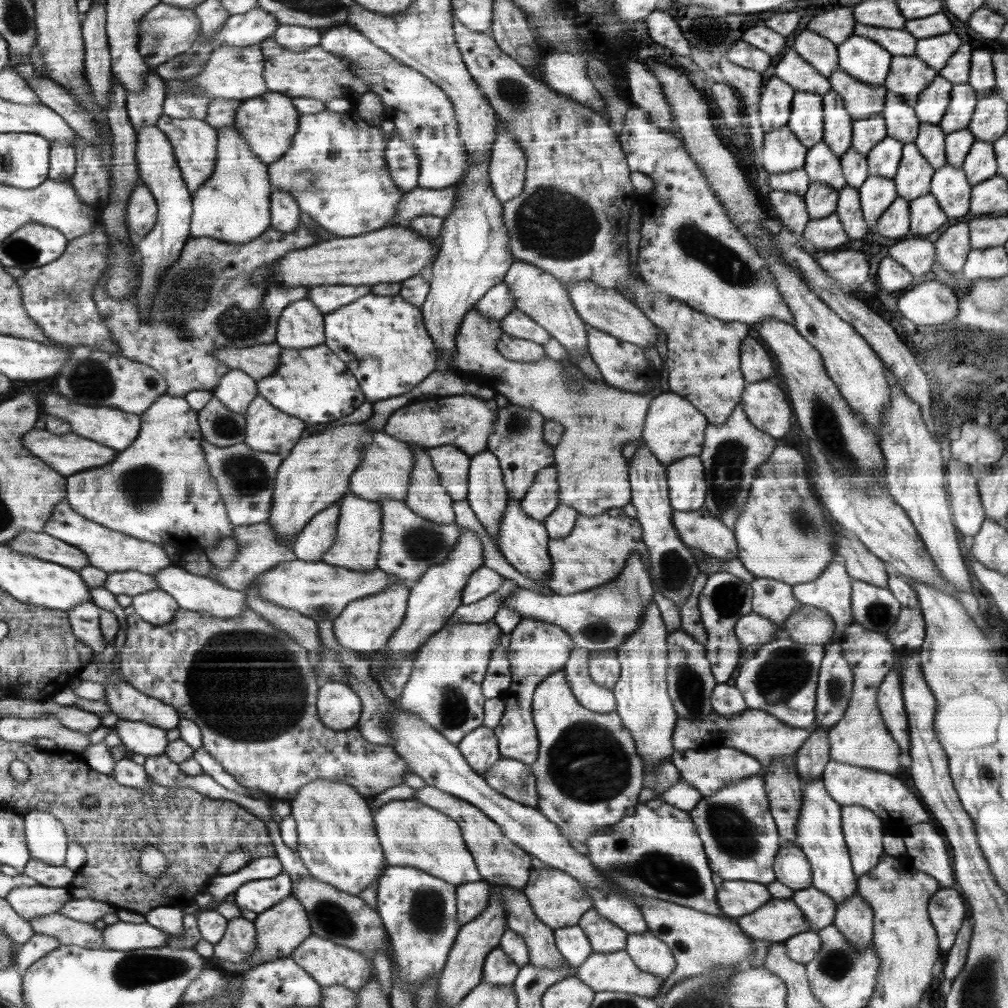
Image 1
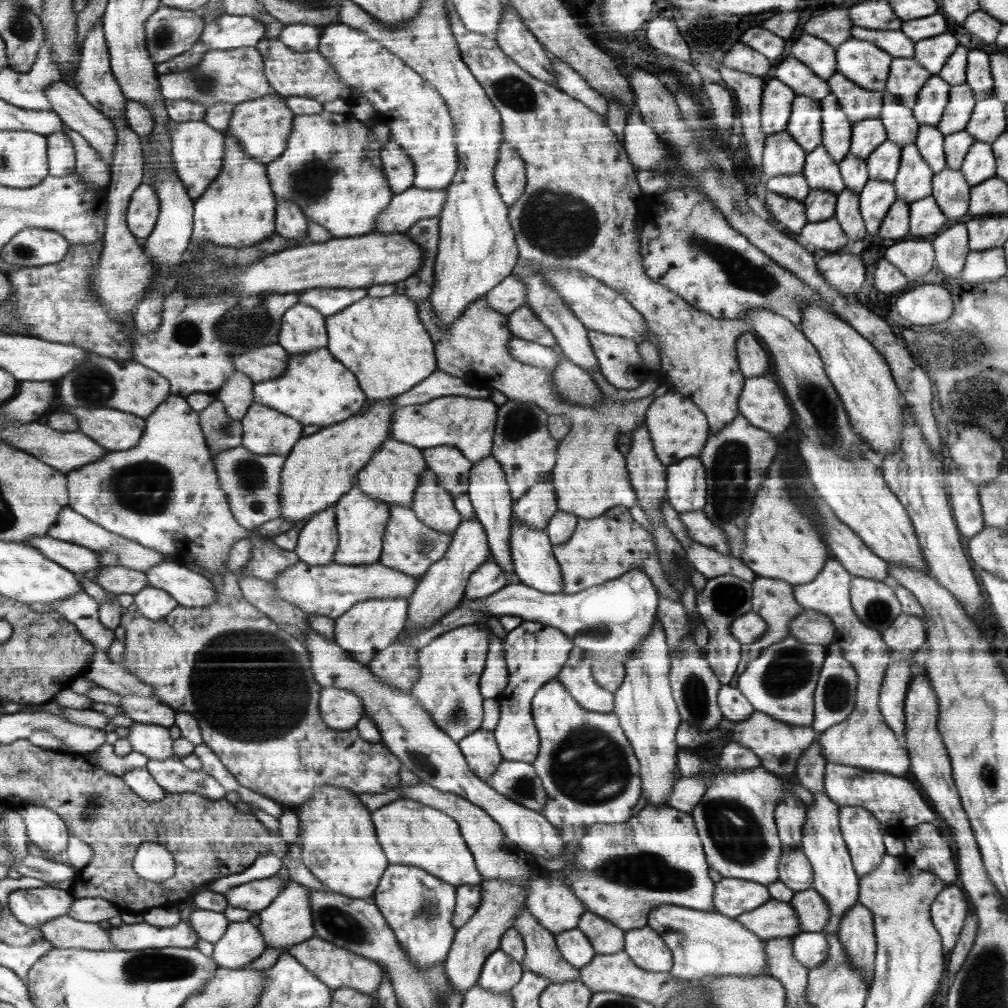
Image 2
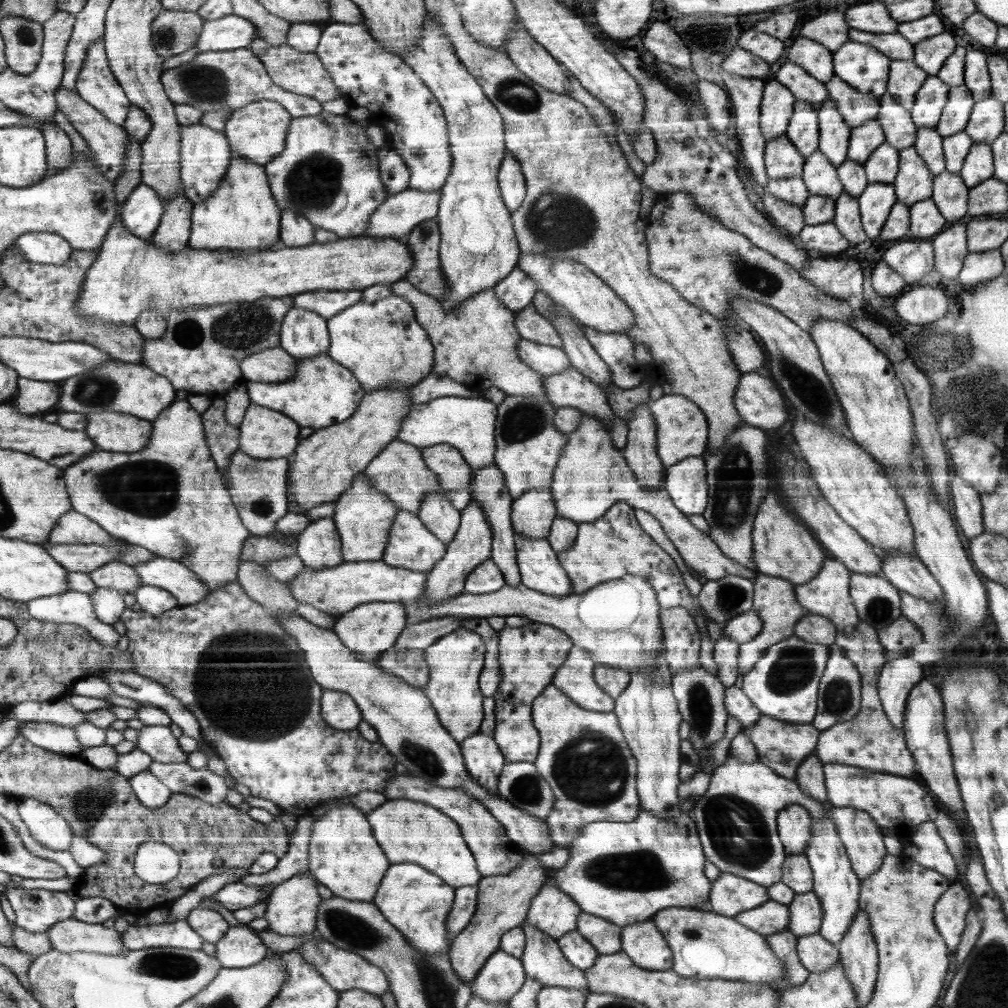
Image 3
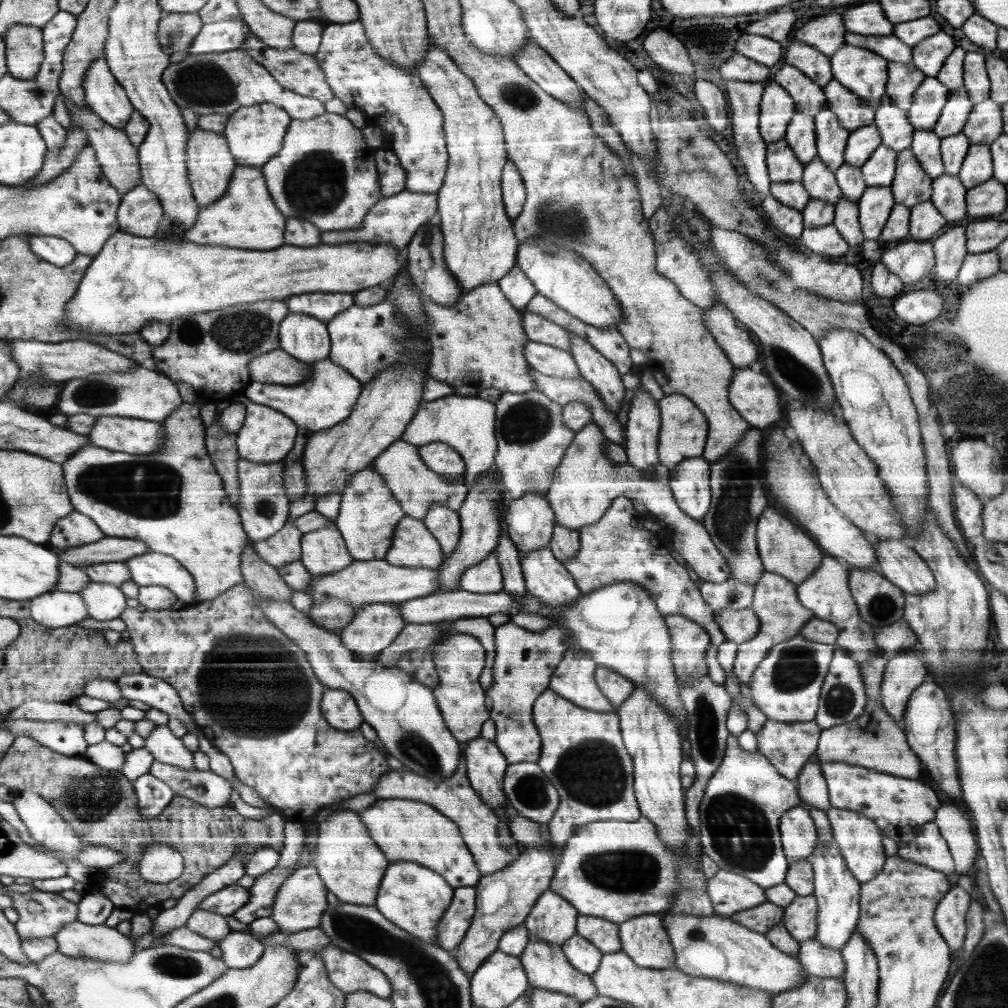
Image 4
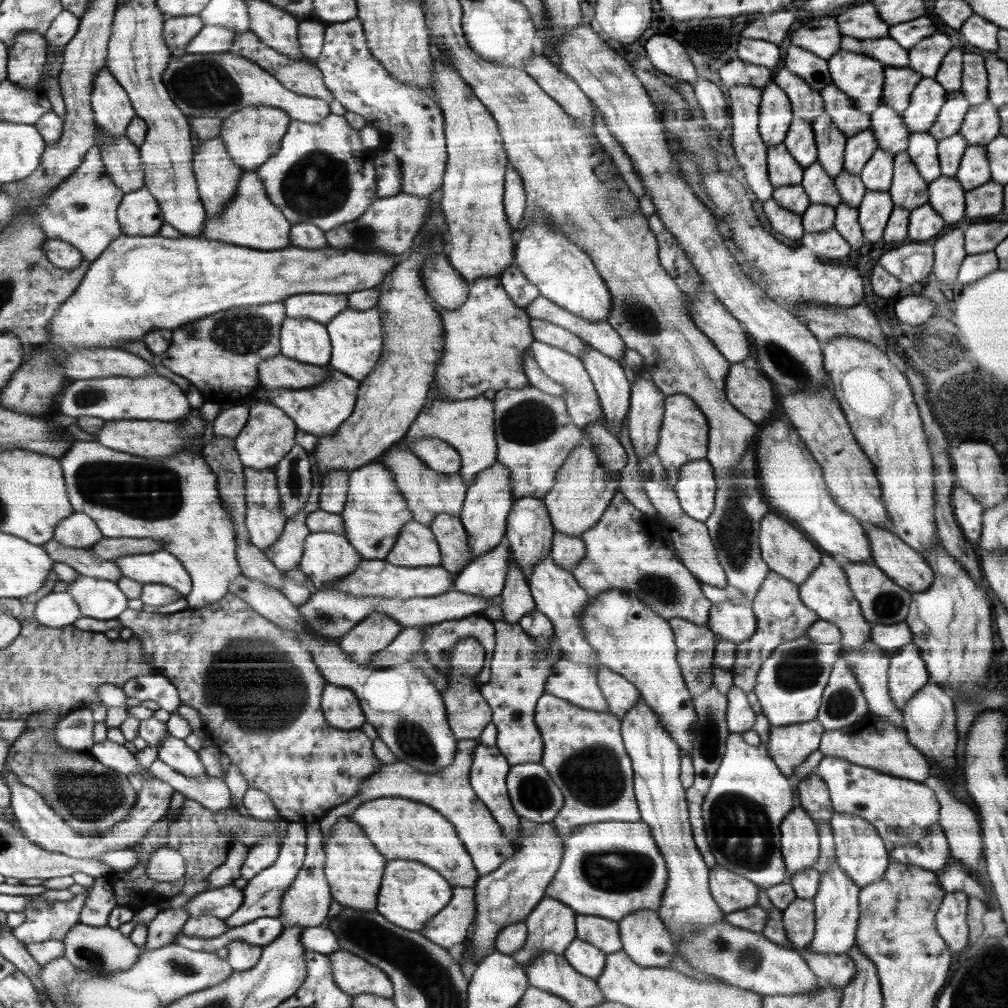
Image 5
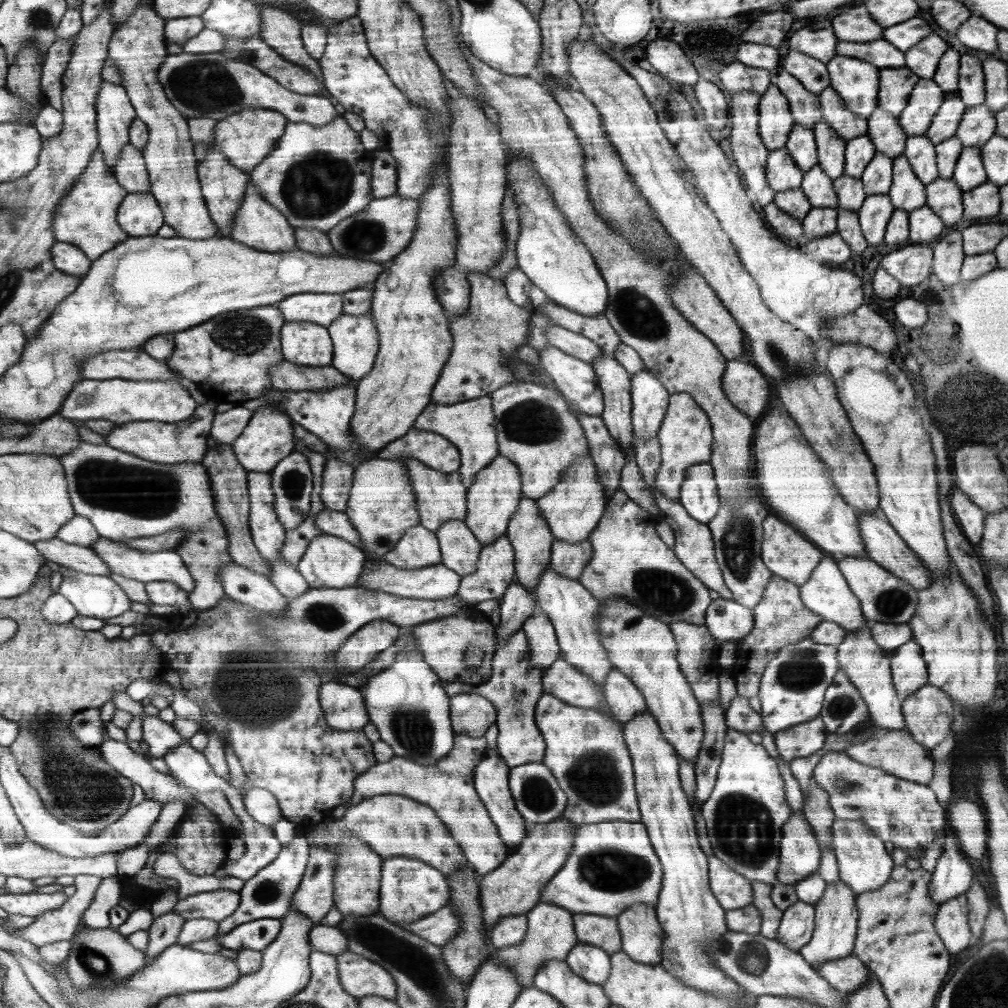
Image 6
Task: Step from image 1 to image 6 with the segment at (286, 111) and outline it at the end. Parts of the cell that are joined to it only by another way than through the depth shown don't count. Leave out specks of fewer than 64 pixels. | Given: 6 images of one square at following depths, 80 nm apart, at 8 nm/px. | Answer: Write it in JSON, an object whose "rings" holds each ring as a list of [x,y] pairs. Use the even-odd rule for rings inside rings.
{"rings":[[[242,109],[239,113],[218,120],[215,126],[214,144],[220,147],[236,167],[250,172],[268,156],[286,132],[287,118],[272,109]]]}

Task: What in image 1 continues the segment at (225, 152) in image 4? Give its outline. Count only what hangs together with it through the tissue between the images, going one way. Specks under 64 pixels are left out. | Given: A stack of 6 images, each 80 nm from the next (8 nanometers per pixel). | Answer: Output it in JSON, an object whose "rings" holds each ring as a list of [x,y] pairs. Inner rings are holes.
{"rings":[[[164,114],[155,124],[168,137],[174,151],[176,166],[193,195],[211,177],[216,167],[217,129],[205,120],[197,118],[172,118]]]}

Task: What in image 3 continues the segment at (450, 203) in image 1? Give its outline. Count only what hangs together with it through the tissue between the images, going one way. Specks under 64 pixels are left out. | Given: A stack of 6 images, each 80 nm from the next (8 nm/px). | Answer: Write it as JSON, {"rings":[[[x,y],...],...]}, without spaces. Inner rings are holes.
{"rings":[[[410,188],[398,191],[396,194],[388,196],[387,200],[376,209],[373,214],[376,218],[372,218],[372,222],[369,221],[369,226],[372,228],[365,230],[362,236],[386,236],[405,240],[414,226],[418,226],[424,220],[436,218],[440,197],[440,191],[419,191]]]}

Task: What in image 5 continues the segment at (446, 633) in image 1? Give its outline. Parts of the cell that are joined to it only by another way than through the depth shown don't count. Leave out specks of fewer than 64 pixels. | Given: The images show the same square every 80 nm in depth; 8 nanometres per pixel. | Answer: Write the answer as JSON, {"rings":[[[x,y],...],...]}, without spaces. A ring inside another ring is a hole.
{"rings":[[[463,638],[450,651],[451,660],[449,666],[451,669],[444,674],[448,679],[448,687],[441,694],[443,702],[447,709],[447,722],[458,740],[478,739],[484,727],[492,720],[494,711],[491,705],[481,695],[479,685],[475,678],[483,669],[485,662],[485,648],[473,638]]]}

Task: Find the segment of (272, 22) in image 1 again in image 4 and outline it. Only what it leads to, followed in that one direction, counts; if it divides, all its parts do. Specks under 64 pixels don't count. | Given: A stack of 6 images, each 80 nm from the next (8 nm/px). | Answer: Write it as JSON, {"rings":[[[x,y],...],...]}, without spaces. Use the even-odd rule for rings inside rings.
{"rings":[[[227,20],[203,24],[188,51],[190,55],[199,55],[240,49],[249,34],[251,29],[244,21]]]}

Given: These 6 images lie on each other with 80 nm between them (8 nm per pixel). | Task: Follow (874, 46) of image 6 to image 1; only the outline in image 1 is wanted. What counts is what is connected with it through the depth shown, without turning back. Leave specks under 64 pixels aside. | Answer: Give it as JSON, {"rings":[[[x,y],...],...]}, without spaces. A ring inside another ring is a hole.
{"rings":[[[858,24],[854,32],[858,36],[866,36],[872,38],[874,42],[880,42],[880,46],[884,46],[894,56],[912,56],[916,52],[916,38],[906,30],[888,30],[888,28]]]}

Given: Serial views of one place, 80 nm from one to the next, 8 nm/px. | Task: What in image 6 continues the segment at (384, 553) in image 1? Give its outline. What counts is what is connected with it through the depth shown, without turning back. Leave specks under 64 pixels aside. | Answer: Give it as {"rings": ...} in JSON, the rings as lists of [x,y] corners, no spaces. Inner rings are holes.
{"rings":[[[423,524],[408,529],[385,559],[401,569],[424,569],[442,562],[438,535]]]}

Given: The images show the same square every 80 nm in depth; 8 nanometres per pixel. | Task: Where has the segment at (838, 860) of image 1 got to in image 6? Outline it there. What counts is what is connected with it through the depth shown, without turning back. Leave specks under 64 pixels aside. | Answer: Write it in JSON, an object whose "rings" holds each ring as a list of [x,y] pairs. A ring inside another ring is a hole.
{"rings":[[[842,880],[828,883],[824,894],[815,902],[815,930],[808,945],[799,951],[812,967],[818,968],[822,963],[846,958],[854,954],[854,944],[859,917],[856,908],[855,892]]]}

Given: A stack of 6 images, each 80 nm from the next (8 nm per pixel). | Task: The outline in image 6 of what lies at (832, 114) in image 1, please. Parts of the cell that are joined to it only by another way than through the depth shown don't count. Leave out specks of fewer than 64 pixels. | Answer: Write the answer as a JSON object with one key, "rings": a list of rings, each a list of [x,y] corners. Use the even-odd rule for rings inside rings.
{"rings":[[[824,120],[813,128],[817,144],[817,165],[832,179],[844,175],[845,143]]]}

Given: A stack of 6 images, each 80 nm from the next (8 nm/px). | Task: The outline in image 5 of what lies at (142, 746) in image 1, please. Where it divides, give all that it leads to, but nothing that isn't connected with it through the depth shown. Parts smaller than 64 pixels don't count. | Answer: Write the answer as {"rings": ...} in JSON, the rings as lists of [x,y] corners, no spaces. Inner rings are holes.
{"rings":[[[166,735],[158,747],[158,760],[170,765],[176,772],[199,781],[208,776],[196,750],[188,746],[185,740]]]}

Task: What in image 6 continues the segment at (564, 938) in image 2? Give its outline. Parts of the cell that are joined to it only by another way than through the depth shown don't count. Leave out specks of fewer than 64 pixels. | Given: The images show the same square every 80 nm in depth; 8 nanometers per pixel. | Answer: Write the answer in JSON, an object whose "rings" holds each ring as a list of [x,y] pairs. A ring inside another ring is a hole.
{"rings":[[[580,943],[568,954],[566,961],[580,978],[588,982],[602,985],[610,976],[611,955],[598,946]]]}

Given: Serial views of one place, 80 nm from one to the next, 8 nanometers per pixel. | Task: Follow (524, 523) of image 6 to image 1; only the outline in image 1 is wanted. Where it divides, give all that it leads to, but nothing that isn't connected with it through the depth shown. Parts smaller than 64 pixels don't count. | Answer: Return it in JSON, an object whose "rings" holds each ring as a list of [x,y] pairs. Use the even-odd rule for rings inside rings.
{"rings":[[[555,465],[547,466],[538,474],[527,496],[520,501],[524,512],[540,522],[555,512],[560,503]]]}

